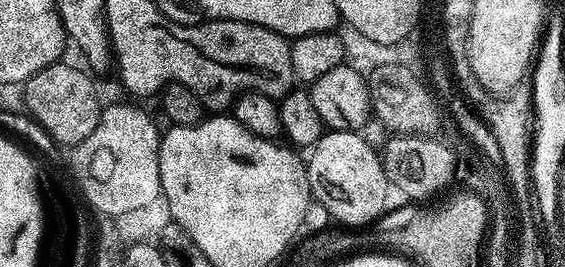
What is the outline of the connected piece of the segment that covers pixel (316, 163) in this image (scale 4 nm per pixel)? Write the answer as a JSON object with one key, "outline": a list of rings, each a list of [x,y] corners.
{"outline":[[[326,130],[308,152],[307,170],[309,194],[327,209],[330,220],[349,229],[361,229],[366,225],[376,224],[378,222],[376,219],[386,214],[383,200],[386,198],[387,185],[390,181],[385,175],[385,164],[378,148],[366,143],[364,137],[357,131]]]}

